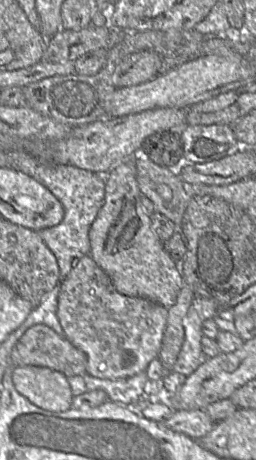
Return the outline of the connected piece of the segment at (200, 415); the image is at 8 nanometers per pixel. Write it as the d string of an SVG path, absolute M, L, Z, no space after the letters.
M204 409L174 411L163 424L170 430L182 433L194 440L205 436L215 426L215 422Z

